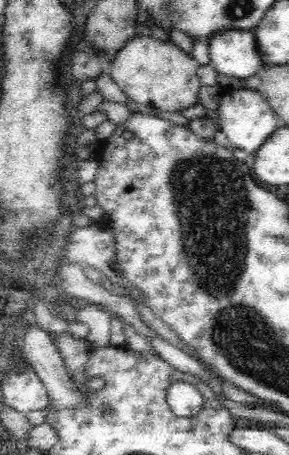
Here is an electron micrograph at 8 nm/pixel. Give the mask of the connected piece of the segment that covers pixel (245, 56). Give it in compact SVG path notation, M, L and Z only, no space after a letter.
M221 30L208 41L209 63L221 75L243 80L264 65L252 30Z

